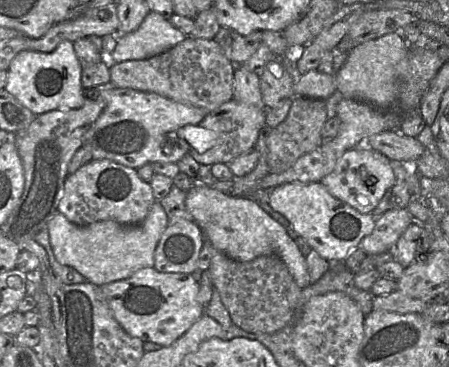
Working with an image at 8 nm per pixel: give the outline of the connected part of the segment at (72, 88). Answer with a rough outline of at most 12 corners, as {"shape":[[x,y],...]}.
{"shape":[[71,41],[19,52],[5,90],[36,116],[81,108]]}

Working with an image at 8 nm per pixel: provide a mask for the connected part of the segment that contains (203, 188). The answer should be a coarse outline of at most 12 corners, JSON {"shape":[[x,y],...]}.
{"shape":[[195,184],[185,209],[205,241],[246,262],[275,255],[301,289],[305,257],[252,198]]}

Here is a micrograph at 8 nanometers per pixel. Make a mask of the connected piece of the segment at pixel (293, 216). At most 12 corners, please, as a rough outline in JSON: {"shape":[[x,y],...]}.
{"shape":[[320,182],[268,202],[313,250],[343,261],[376,223]]}

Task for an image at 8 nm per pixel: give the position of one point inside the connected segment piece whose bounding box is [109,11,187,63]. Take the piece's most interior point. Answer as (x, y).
(156, 35)

